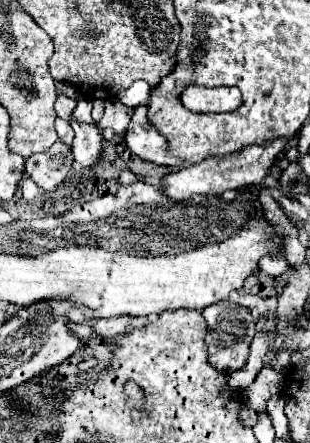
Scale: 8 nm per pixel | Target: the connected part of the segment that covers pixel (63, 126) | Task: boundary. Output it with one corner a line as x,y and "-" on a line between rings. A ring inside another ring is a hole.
58,118
56,120
56,132
58,132
58,136
60,136
60,140
64,142
64,144
70,144
72,142
72,138
74,138
74,130
72,130
72,126
70,126
70,122
68,120
62,120
62,118

